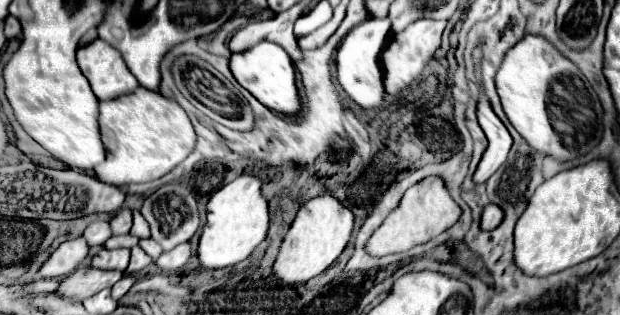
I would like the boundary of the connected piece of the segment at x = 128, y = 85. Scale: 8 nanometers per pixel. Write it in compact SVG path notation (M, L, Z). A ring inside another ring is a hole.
M94 39L92 43L80 47L76 57L92 91L102 101L126 95L138 87L136 77L122 59L122 53L102 39Z

